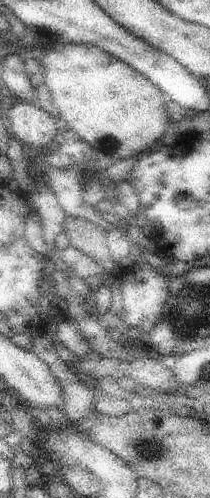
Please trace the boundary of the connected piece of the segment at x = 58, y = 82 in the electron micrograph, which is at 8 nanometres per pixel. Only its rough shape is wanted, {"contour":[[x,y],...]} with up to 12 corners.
{"contour":[[99,47],[38,58],[104,172],[174,128],[167,97]]}

